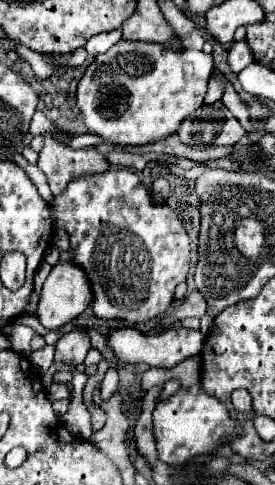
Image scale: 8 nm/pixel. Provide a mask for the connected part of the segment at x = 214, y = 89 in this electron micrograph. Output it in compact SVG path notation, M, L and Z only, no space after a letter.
M214 79L210 81L210 85L208 85L208 93L206 93L206 103L208 103L208 105L220 101L220 97L222 97L222 87L224 87L222 81L214 81Z

